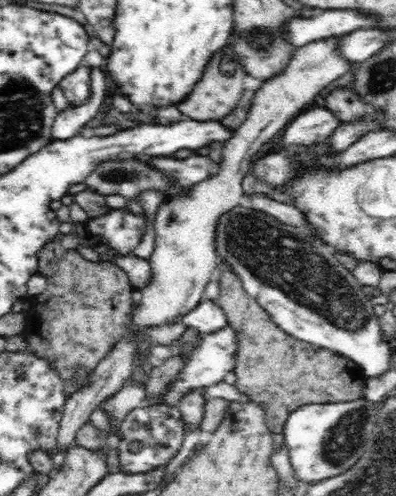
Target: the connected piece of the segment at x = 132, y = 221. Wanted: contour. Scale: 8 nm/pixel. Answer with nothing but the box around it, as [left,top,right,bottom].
[85,210,146,255]

